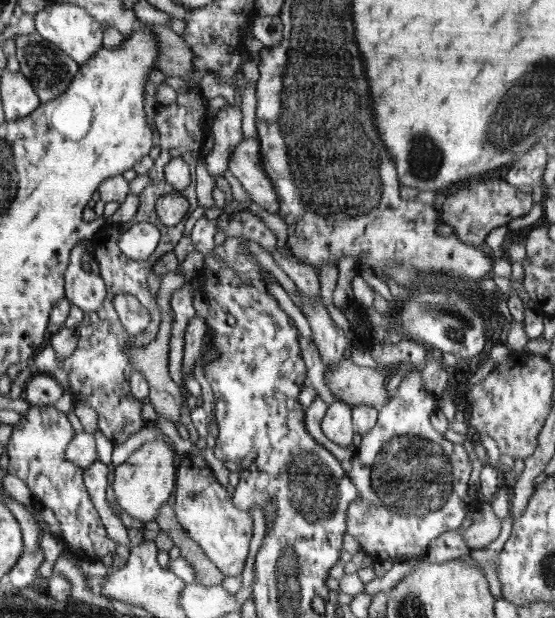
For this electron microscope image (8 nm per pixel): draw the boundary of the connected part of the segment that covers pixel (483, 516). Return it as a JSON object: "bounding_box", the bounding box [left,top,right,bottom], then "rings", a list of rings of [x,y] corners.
{"bounding_box":[463,504,501,549],"rings":[[[483,504],[472,515],[472,524],[463,529],[463,540],[469,549],[484,549],[492,543],[501,532],[501,520],[494,514],[491,504]]]}

